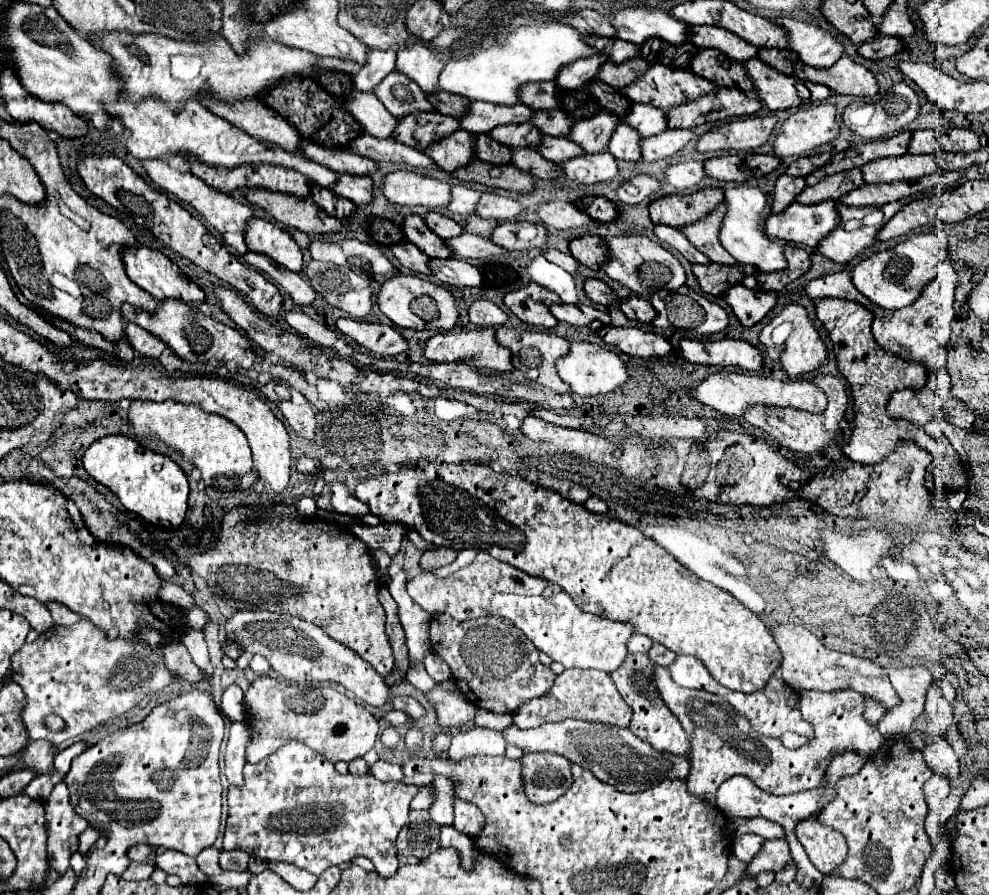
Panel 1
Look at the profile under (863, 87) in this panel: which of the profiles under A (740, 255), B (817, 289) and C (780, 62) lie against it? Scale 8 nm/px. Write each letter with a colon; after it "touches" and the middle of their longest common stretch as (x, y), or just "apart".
A: apart
B: apart
C: touches (795, 67)

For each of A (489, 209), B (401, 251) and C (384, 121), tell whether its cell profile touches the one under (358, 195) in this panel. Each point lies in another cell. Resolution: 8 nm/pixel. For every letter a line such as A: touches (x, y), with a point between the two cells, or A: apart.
A: apart
B: apart
C: apart

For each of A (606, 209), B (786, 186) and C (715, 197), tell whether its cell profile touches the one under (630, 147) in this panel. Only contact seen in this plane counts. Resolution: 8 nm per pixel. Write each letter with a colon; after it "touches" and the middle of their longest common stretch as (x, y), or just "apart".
A: apart
B: apart
C: apart

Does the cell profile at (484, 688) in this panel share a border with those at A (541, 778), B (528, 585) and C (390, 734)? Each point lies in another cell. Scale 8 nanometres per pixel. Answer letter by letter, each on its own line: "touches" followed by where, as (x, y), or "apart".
A: apart
B: touches (459, 619)
C: apart

